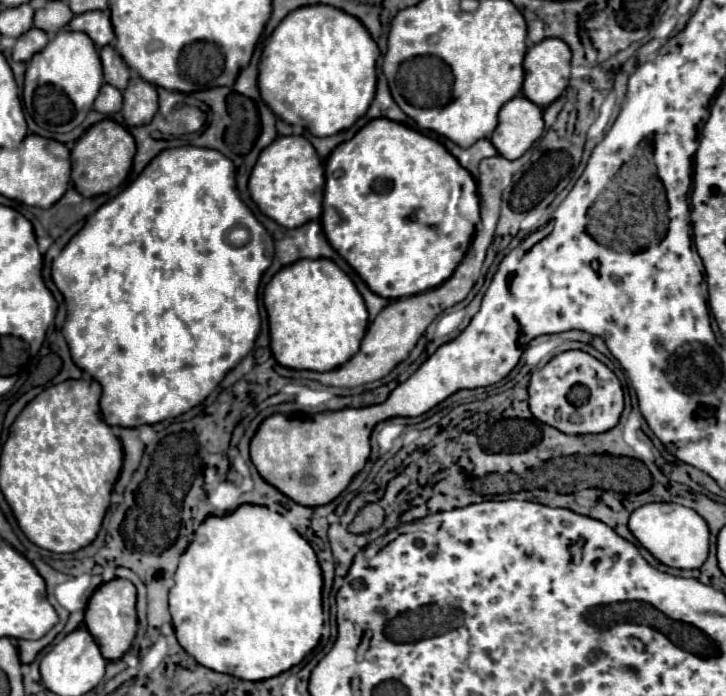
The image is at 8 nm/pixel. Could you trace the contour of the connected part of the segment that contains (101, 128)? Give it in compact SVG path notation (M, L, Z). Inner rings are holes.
M102 120L94 124L92 128L86 130L86 134L72 148L70 160L72 160L74 188L82 196L98 196L98 194L110 192L112 188L118 188L130 172L134 152L136 152L134 138L130 136L126 128L122 128L114 120Z

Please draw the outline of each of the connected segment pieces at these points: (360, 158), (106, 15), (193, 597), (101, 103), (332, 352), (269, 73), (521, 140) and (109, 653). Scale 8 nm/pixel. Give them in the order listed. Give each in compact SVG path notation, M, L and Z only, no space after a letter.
M374 118L364 128L360 128L354 138L342 142L332 150L332 154L324 162L326 166L326 194L324 194L324 210L322 210L322 228L326 232L332 248L360 274L360 278L368 284L368 288L382 298L404 298L412 294L420 294L440 286L444 280L452 276L462 256L466 254L474 237L474 226L480 221L480 198L477 192L477 182L470 172L460 168L458 160L446 150L440 142L430 136L424 136L400 122L392 122L388 118Z
M92 10L92 12L84 12L80 16L74 16L66 24L66 30L86 32L98 48L102 48L114 40L110 10Z
M242 504L234 512L226 516L208 516L204 518L204 524L196 530L196 536L192 536L192 544L188 546L188 552L180 556L180 564L174 574L174 586L170 588L170 614L172 614L172 624L176 630L176 638L180 646L202 666L214 670L214 672L224 672L242 680L266 680L272 676L278 676L292 666L300 664L320 642L322 636L322 626L330 624L330 614L326 616L323 610L323 585L324 578L320 564L318 564L318 555L312 546L296 532L296 528L278 512L260 506L260 504Z
M104 84L96 98L94 110L102 114L112 114L112 112L118 112L120 108L122 108L122 92L118 88L112 88L110 84Z
M328 258L284 266L264 288L274 358L294 370L328 372L348 362L368 328L368 310L354 282Z
M316 4L296 8L290 12L272 32L262 58L260 58L260 74L258 88L262 100L272 108L272 112L288 124L300 124L308 128L314 136L334 136L340 130L350 128L360 116L366 114L374 90L376 90L376 58L380 50L364 24L346 14L340 8Z
M522 94L502 106L498 120L500 122L490 140L498 154L508 160L520 158L544 132L542 108Z
M114 578L110 582L104 582L102 586L98 586L88 602L84 622L86 622L88 632L92 632L96 644L100 646L100 652L106 660L122 658L124 652L130 648L130 644L136 636L136 628L138 628L134 584L130 580L124 580L124 578Z

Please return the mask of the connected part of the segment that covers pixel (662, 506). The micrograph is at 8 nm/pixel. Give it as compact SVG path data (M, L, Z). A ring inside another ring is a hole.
M654 502L640 506L630 514L628 522L630 532L634 538L662 564L670 568L700 568L708 556L708 524L690 508L680 504L666 504L666 502Z

